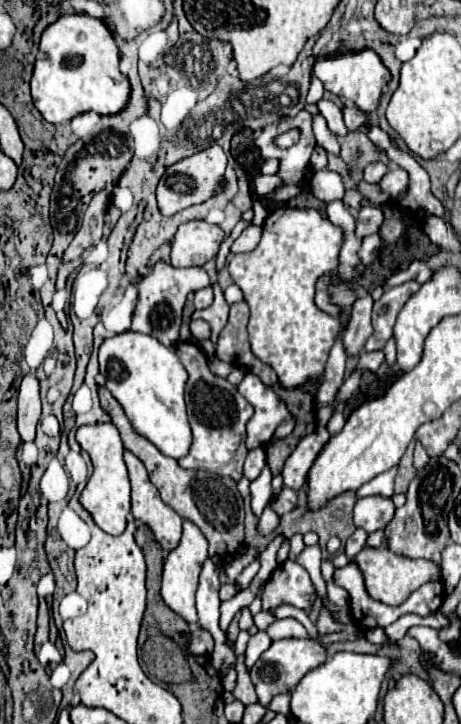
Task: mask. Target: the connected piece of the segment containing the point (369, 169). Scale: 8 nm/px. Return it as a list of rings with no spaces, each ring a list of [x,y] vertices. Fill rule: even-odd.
[[[372,162],[364,168],[364,180],[366,182],[380,182],[380,178],[388,172],[388,166],[382,162]]]

